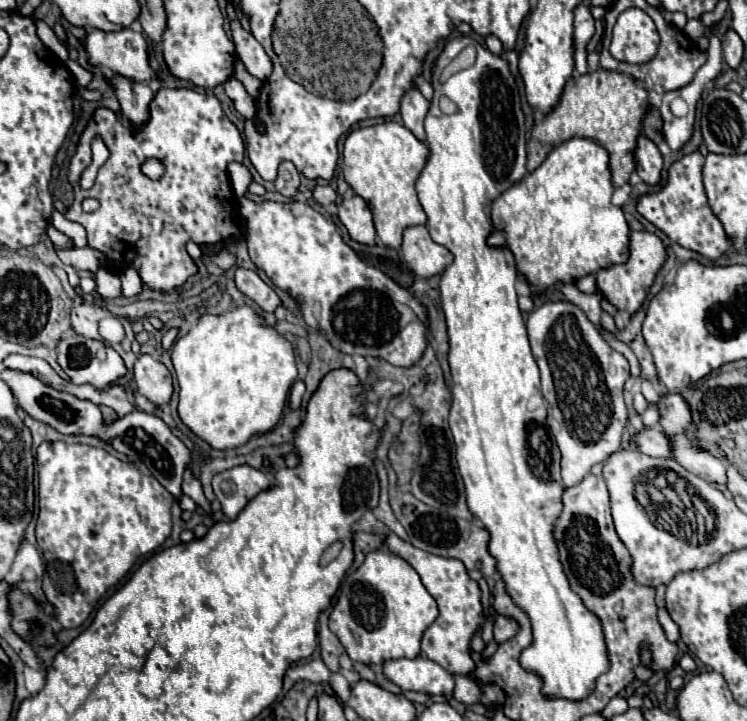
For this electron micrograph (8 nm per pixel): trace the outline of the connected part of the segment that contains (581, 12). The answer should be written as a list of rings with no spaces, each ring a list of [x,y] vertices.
[[[580,4],[574,12],[574,64],[580,74],[586,72],[586,46],[594,36],[594,18],[590,10]]]

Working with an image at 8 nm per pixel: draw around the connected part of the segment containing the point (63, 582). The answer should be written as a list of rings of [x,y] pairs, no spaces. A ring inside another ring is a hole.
[[[42,442],[36,454],[38,462],[38,522],[36,540],[42,550],[46,600],[54,606],[54,614],[64,628],[78,628],[90,616],[106,590],[120,582],[140,556],[158,550],[172,530],[174,498],[156,482],[156,478],[140,474],[126,462],[102,448],[66,442]]]

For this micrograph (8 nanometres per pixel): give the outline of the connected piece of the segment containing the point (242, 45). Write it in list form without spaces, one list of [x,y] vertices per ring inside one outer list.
[[[228,6],[228,16],[230,16],[230,24],[232,24],[232,38],[234,38],[234,46],[236,46],[238,58],[244,62],[246,70],[252,76],[256,76],[258,80],[264,80],[272,72],[270,58],[266,56],[266,52],[258,44],[258,40],[250,32],[242,30],[240,22],[234,16],[234,8],[232,6]]]

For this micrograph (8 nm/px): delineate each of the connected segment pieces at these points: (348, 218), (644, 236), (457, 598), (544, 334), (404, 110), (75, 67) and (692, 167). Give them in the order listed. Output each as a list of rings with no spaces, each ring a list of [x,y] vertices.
[[[354,192],[344,194],[342,204],[338,206],[338,218],[348,228],[350,236],[362,244],[376,242],[376,230],[372,222],[372,212],[368,204]]]
[[[644,230],[632,232],[630,234],[630,258],[624,264],[610,266],[608,270],[600,270],[596,274],[596,290],[618,310],[634,314],[642,306],[644,298],[648,296],[648,290],[656,278],[656,272],[664,264],[664,260],[666,260],[666,250],[658,236],[644,232]]]
[[[394,532],[388,534],[386,538],[386,546],[402,556],[422,578],[422,584],[426,586],[426,590],[434,596],[434,600],[438,602],[438,618],[428,626],[428,630],[422,636],[422,658],[434,660],[436,664],[440,664],[444,670],[448,670],[452,676],[472,676],[476,670],[476,662],[470,656],[470,642],[474,638],[474,634],[478,634],[478,630],[484,626],[484,622],[488,620],[488,616],[494,614],[494,638],[496,642],[508,642],[508,638],[512,638],[512,634],[516,634],[516,622],[512,622],[512,618],[496,614],[494,606],[490,606],[484,612],[482,600],[480,600],[480,588],[478,582],[472,580],[464,568],[464,564],[456,558],[440,558],[436,554],[428,554],[426,550],[414,548],[410,542],[400,540]]]
[[[546,302],[528,316],[528,338],[542,374],[542,394],[548,400],[548,426],[562,452],[564,486],[578,484],[596,462],[620,448],[628,420],[622,388],[628,380],[628,360],[612,350],[586,314],[572,302]]]
[[[410,88],[404,92],[400,102],[400,114],[404,126],[420,140],[424,140],[424,116],[430,108],[430,102],[422,96],[418,88]]]
[[[68,60],[68,62],[66,62],[66,66],[68,66],[68,70],[70,70],[72,78],[76,80],[76,84],[80,84],[80,86],[86,86],[86,84],[94,78],[94,72],[90,72],[90,70],[82,68],[82,66],[80,66],[78,62],[74,62],[74,60]]]
[[[698,150],[676,160],[668,170],[668,182],[658,192],[638,196],[636,210],[658,230],[662,230],[672,242],[680,244],[682,248],[700,252],[708,260],[718,260],[730,248],[730,242],[724,234],[720,220],[712,214],[708,206],[702,186],[702,164],[704,156]]]

